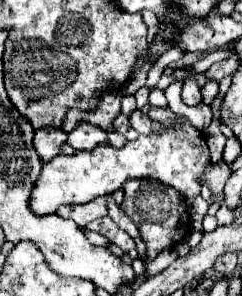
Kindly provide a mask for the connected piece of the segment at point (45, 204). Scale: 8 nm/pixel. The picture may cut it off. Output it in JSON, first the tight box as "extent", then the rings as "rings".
{"extent":[30,107,210,215],"rings":[[[152,107],[150,117],[162,123],[184,119],[184,127],[170,127],[160,135],[140,135],[134,143],[126,143],[122,149],[108,145],[96,147],[96,151],[78,151],[76,155],[60,155],[52,159],[52,163],[42,165],[40,177],[34,183],[30,195],[32,213],[52,215],[62,205],[82,205],[96,197],[112,195],[126,179],[156,179],[160,183],[168,183],[186,199],[200,195],[200,171],[210,163],[204,133],[190,125],[186,117],[174,115],[170,109]]]}

